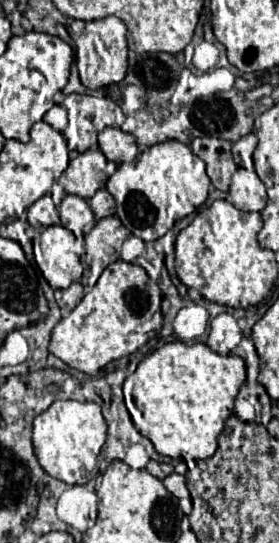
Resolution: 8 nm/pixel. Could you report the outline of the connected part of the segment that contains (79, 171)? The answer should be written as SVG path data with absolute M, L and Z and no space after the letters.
M90 148L70 160L68 168L62 172L58 182L66 194L76 194L80 198L92 198L102 190L108 178L114 174L116 164L110 162L100 150Z

